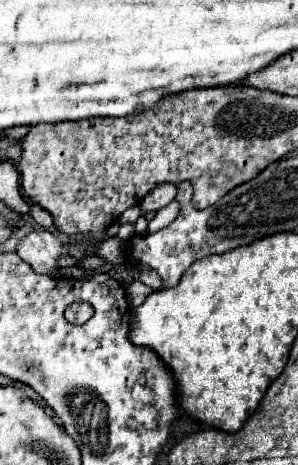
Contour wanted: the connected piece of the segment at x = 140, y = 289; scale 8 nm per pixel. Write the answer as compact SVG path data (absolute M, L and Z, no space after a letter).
M135 280L135 282L131 282L131 284L127 286L127 298L129 298L131 306L139 306L139 304L143 304L143 300L145 300L151 292L153 292L153 290L151 290L149 286L141 284L139 280Z

